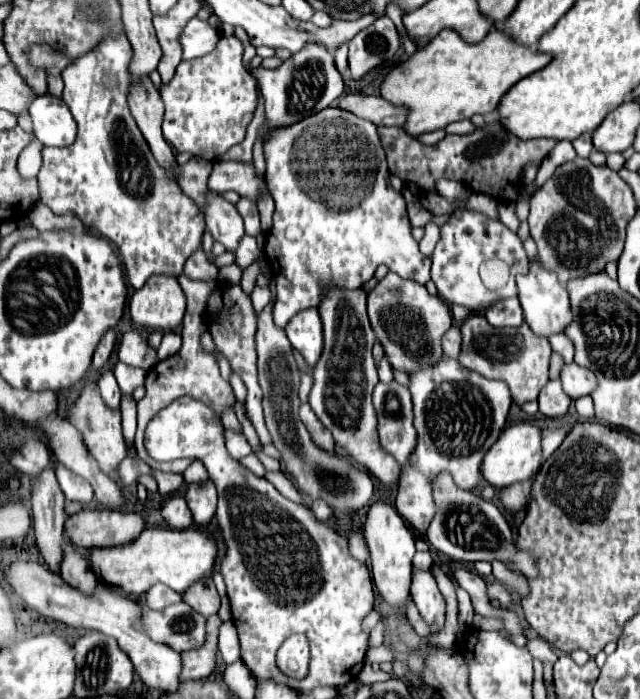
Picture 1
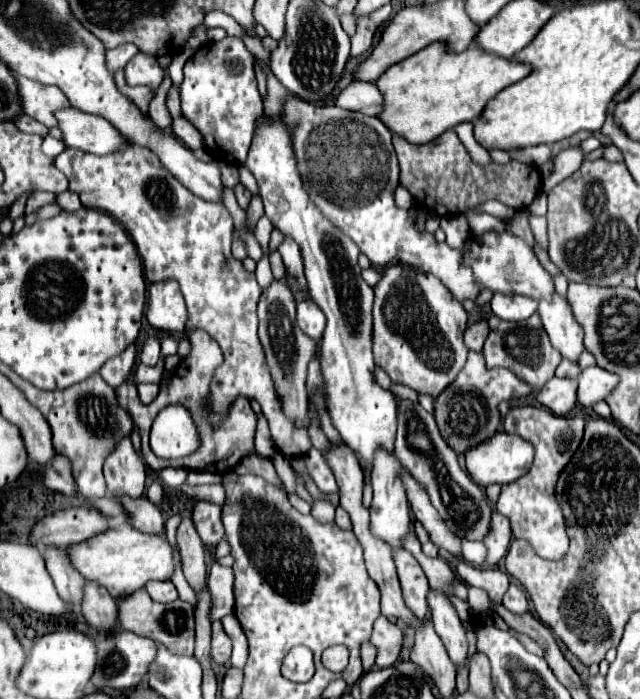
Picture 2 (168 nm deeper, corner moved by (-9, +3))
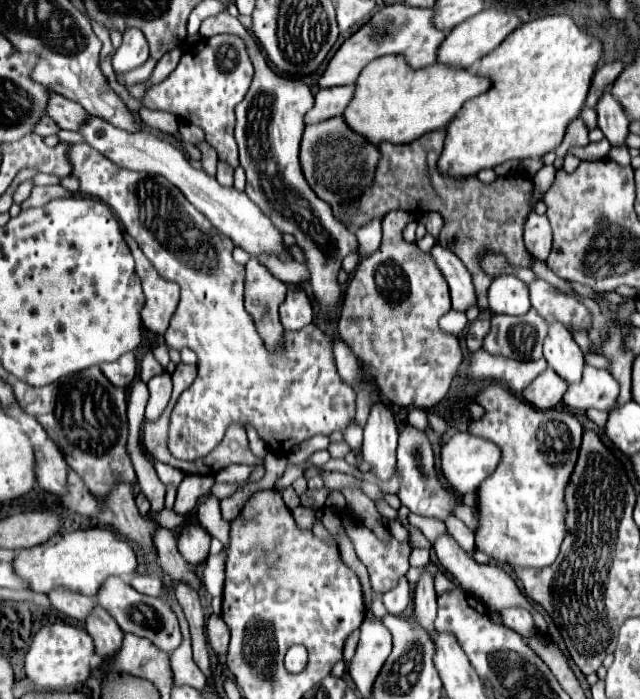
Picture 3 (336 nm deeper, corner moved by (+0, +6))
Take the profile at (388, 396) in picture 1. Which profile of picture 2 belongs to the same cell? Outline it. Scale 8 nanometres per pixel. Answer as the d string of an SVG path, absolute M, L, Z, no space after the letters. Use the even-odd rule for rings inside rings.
M408 400L400 402L394 450L402 466L412 474L412 478L420 482L420 486L424 486L432 506L454 534L468 540L482 540L486 536L494 508L490 506L484 490L476 486L468 472L458 464L458 456L448 446L448 442L444 442L434 416L430 416L420 404L412 404Z

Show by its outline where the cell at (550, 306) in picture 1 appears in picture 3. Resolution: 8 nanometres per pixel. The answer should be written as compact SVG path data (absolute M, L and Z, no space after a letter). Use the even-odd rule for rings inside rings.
M553 321L549 325L549 333L543 345L543 357L549 367L557 371L557 375L563 377L567 383L575 383L581 379L581 371L585 365L583 351L573 341L571 333L563 323Z

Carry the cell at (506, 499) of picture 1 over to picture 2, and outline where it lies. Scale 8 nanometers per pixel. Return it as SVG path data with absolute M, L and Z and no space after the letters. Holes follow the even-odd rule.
M514 406L504 416L504 432L516 434L534 446L534 462L526 476L516 482L504 484L496 510L510 520L514 538L524 538L530 542L534 552L546 560L562 560L568 550L566 524L556 502L556 478L560 470L568 466L572 454L578 450L584 436L584 418L580 416L556 416L546 408L536 406Z

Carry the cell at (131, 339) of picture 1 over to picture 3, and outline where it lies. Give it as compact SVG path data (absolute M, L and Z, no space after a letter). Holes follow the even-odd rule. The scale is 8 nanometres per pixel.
M151 351L145 353L145 357L143 357L141 365L139 365L139 377L141 377L143 381L149 381L153 375L157 375L157 373L161 373L161 371L163 371L163 367L155 361L153 353L151 353Z

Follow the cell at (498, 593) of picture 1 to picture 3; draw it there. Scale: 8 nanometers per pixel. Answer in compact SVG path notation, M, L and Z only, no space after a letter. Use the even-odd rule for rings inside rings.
M507 607L507 609L501 609L499 613L503 615L503 625L509 629L515 629L523 639L527 639L527 635L531 635L531 631L535 629L531 613L523 607Z

